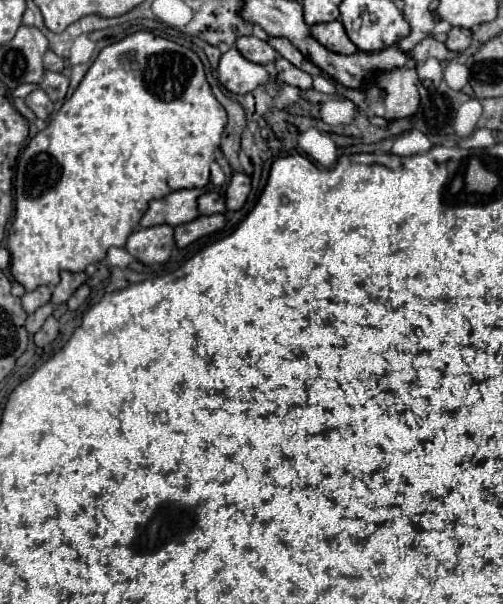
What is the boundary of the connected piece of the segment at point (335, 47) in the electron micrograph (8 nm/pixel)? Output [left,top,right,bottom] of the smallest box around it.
[310,20,358,54]

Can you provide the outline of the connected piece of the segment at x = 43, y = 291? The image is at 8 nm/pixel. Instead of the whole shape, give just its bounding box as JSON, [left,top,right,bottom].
[22,286,52,314]

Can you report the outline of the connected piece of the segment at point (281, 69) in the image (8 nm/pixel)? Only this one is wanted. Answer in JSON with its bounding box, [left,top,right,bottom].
[274,56,312,90]

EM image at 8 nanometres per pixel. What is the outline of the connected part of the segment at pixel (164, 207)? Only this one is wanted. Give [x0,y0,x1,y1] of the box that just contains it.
[140,188,204,226]

